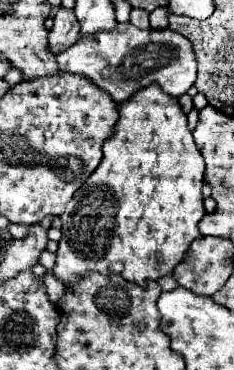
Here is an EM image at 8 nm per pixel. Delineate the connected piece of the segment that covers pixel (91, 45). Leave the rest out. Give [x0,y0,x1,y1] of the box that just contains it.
[58,23,196,103]

